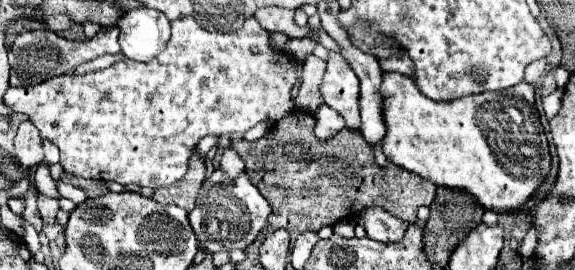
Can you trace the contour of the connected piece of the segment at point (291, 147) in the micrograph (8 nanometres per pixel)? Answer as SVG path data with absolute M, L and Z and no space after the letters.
M291 112L287 114L287 118L279 120L279 124L275 124L261 140L255 140L255 142L243 140L243 138L231 140L231 148L241 156L241 160L247 166L247 176L251 178L251 182L259 188L259 192L267 198L267 202L273 208L269 226L265 226L261 236L251 244L251 248L255 250L277 228L287 228L291 232L291 240L295 240L305 230L317 232L323 226L333 226L341 218L359 214L367 206L381 206L393 216L413 224L417 220L417 210L421 206L429 206L437 190L429 180L423 180L421 176L407 172L405 168L395 168L389 162L387 166L375 164L373 148L363 140L363 136L359 136L357 130L343 128L329 140L319 140L315 136L315 116L309 112L301 112L301 114Z

